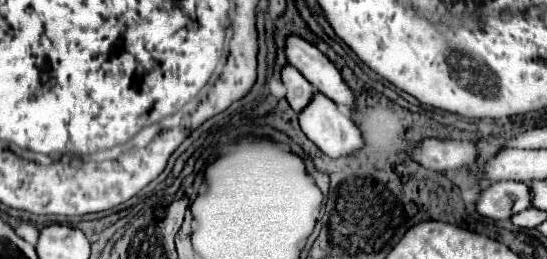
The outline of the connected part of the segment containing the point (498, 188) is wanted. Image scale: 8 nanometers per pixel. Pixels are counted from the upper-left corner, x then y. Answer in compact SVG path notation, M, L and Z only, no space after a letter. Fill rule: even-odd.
M497 181L483 189L477 211L489 219L511 219L519 211L531 207L529 185L515 181Z

